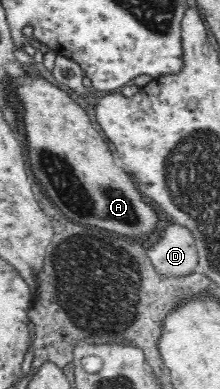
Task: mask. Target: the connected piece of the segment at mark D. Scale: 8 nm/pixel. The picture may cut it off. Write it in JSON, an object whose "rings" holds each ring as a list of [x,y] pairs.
{"rings":[[[171,223],[165,227],[159,243],[146,249],[147,257],[157,275],[164,279],[189,277],[198,265],[198,251],[188,229]]]}

